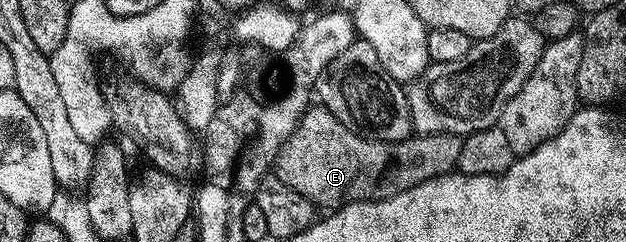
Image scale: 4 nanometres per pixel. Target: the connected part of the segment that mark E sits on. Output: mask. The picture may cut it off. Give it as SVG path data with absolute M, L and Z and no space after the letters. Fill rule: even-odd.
M313 105L297 120L297 127L285 140L275 160L275 174L295 193L303 193L307 201L318 208L336 209L347 203L368 203L371 199L390 199L407 189L415 189L415 185L423 185L423 181L431 181L440 175L448 175L459 161L459 149L462 136L459 135L419 135L414 134L398 143L380 143L359 135L320 105Z

